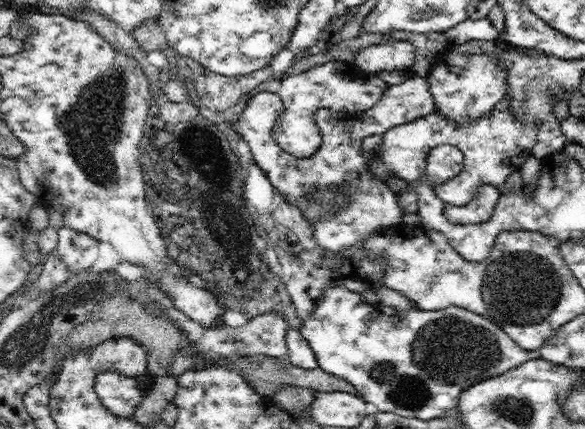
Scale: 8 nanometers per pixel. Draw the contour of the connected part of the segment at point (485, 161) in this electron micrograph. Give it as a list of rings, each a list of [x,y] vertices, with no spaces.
[[[504,101],[494,110],[478,117],[478,120],[453,124],[440,111],[432,111],[410,123],[392,126],[382,137],[382,143],[369,162],[370,173],[382,178],[398,177],[412,184],[426,174],[429,151],[441,144],[452,144],[464,153],[464,168],[452,179],[434,186],[436,197],[454,206],[468,205],[484,184],[499,187],[514,171],[533,156],[539,126],[533,122],[521,122],[514,117],[512,109]]]

